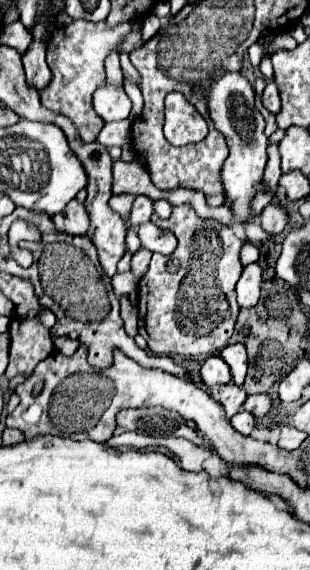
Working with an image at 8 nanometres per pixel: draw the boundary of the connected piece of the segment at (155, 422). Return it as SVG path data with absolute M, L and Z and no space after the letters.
M161 406L119 410L115 434L123 434L129 430L147 434L147 436L163 436L163 438L181 436L197 446L203 444L203 438L195 430L191 430L177 412L161 408Z

